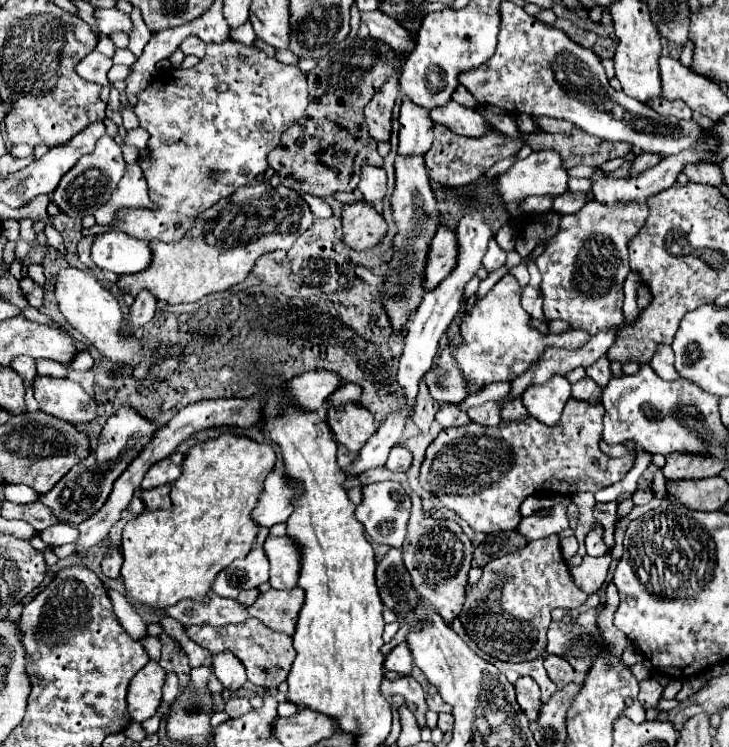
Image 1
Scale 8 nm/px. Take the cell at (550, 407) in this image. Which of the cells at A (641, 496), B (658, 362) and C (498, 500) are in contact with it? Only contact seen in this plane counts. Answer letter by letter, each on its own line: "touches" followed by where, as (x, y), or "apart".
A: apart
B: apart
C: touches (549, 424)

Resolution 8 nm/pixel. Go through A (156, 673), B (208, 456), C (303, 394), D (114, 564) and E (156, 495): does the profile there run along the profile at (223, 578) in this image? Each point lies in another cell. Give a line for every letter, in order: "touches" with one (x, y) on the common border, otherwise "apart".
A: apart
B: touches (230, 564)
C: apart
D: apart
E: apart

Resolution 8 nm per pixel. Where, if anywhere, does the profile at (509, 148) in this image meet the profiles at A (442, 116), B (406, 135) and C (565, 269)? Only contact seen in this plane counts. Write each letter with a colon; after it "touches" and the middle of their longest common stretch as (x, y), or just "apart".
A: touches (461, 134)
B: touches (432, 141)
C: apart

